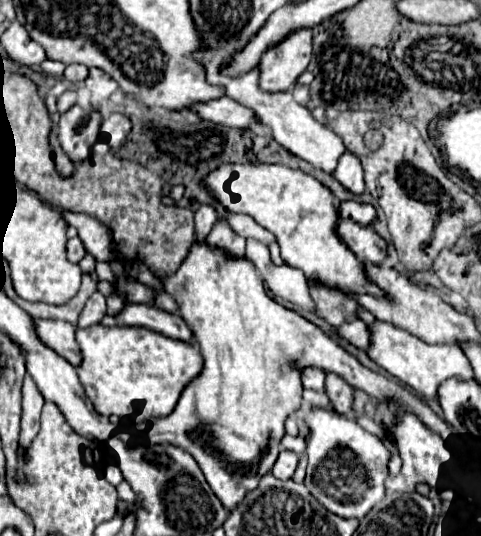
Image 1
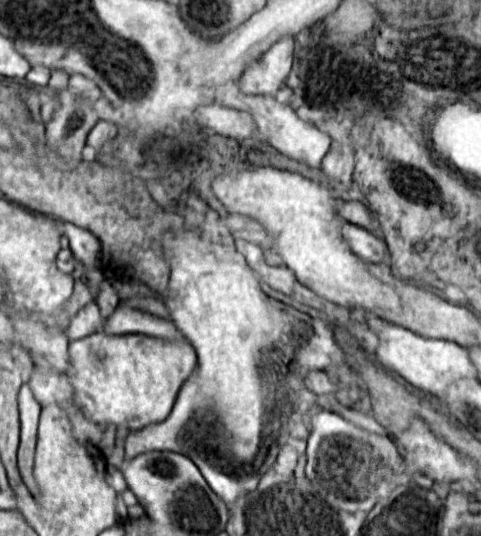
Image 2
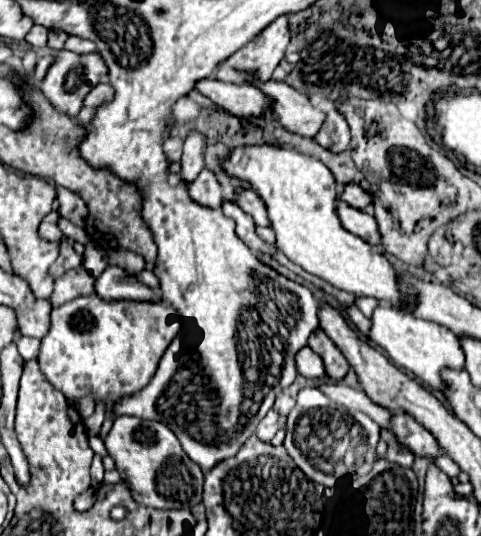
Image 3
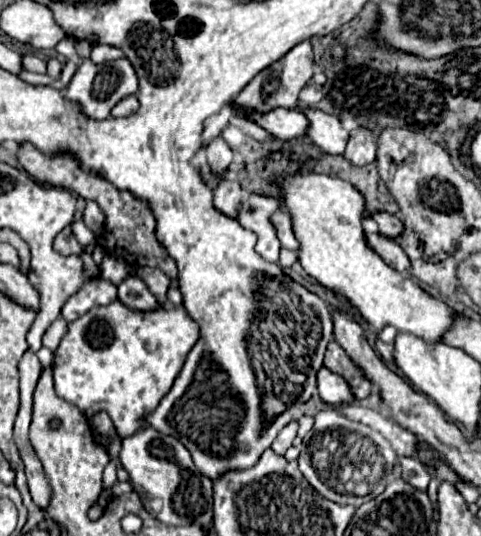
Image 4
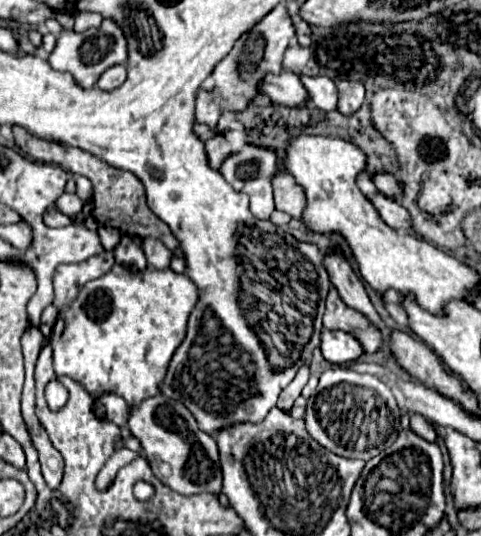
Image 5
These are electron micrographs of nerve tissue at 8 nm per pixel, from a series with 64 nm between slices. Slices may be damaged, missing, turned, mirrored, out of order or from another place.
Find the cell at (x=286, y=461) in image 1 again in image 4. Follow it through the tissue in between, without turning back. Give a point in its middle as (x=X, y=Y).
(x=284, y=441)

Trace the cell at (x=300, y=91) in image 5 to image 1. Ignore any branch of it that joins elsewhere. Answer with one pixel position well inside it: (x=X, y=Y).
(x=227, y=112)

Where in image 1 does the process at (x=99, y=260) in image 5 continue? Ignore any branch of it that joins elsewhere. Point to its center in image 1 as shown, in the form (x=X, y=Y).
(x=95, y=310)

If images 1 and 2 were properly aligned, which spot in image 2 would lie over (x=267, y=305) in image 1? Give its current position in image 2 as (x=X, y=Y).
(x=261, y=306)

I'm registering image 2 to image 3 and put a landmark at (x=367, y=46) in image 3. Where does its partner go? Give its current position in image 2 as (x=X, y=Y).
(x=369, y=68)

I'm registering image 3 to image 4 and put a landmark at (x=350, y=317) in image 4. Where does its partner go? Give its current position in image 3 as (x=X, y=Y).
(x=332, y=296)

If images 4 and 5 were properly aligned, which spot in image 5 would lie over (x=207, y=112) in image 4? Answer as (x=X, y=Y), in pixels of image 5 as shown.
(x=192, y=78)

